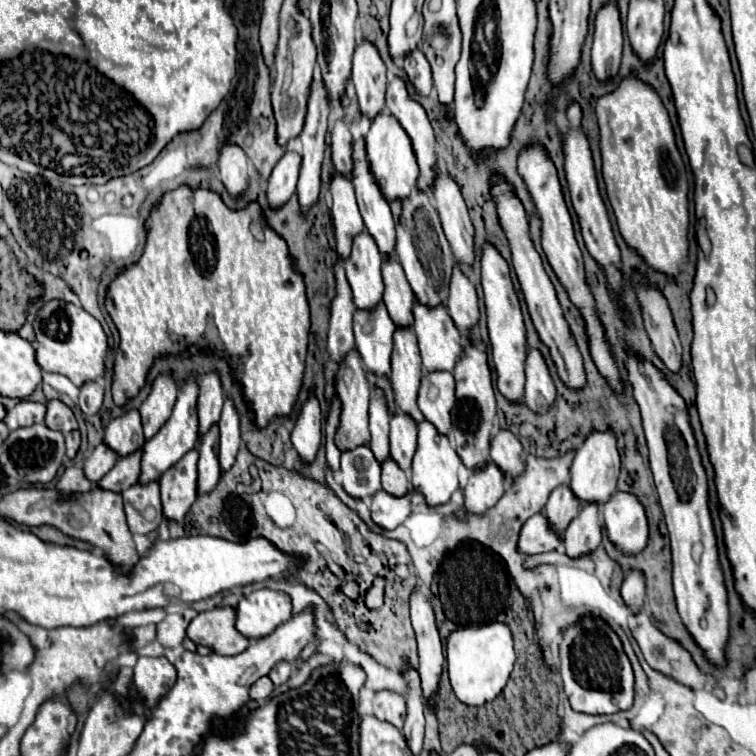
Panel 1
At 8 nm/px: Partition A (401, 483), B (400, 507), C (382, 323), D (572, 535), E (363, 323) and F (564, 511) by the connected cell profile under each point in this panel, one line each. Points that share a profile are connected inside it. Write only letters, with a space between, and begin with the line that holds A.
A
B
C E
D
F

